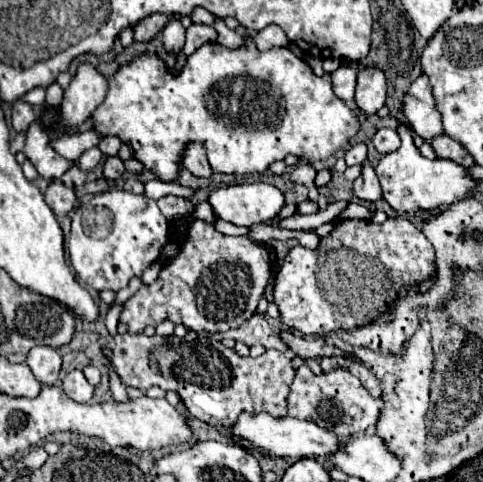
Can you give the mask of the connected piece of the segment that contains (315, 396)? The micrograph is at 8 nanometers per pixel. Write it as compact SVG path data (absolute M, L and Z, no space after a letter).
M300 366L290 386L286 404L288 404L288 416L292 418L312 420L318 422L320 426L330 426L336 420L336 430L332 430L336 436L362 434L378 422L380 414L376 398L372 398L370 392L362 386L362 382L344 368L316 376L308 366Z

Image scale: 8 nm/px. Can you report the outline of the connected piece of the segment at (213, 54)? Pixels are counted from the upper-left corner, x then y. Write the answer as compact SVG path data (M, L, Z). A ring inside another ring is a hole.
M246 36L244 38L244 46L240 48L226 48L222 44L214 44L214 42L208 42L208 44L202 44L198 50L194 50L188 58L186 58L186 64L182 66L182 72L176 76L172 70L166 68L166 64L162 62L162 58L158 58L156 54L148 54L148 52L142 52L138 56L134 56L128 64L120 66L118 72L110 78L110 90L108 90L108 96L106 100L92 112L92 124L94 124L94 130L106 138L106 136L118 136L124 144L132 144L132 150L134 150L134 158L138 158L150 172L154 172L154 176L162 182L174 182L178 178L178 170L180 170L180 164L182 164L182 158L184 158L184 150L190 142L200 142L204 148L206 148L206 156L208 156L208 162L212 166L214 172L236 172L236 174L250 174L250 172L264 172L272 162L276 160L284 160L288 154L294 154L310 164L316 164L316 162L324 162L328 160L336 150L340 150L342 146L348 144L348 140L352 136L358 134L360 130L360 122L358 122L358 116L354 114L354 110L350 110L340 98L336 98L336 94L332 92L332 82L330 82L330 74L324 74L324 76L316 76L312 72L312 68L302 60L298 58L292 50L288 48L272 48L272 50L266 50L266 52L260 52L256 48L256 44L252 42L252 36ZM274 116L276 116L276 126L270 128L268 122L272 124L274 122Z

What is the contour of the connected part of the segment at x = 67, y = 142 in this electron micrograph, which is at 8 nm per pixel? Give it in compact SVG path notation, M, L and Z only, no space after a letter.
M94 130L80 132L80 134L70 134L64 138L52 138L50 146L64 158L68 160L78 160L80 154L100 142L100 136Z

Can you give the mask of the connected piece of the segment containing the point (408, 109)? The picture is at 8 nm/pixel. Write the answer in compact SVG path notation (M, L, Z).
M426 74L416 78L408 88L404 96L404 116L408 120L410 130L422 136L426 142L444 132L442 118L436 110L432 88Z

